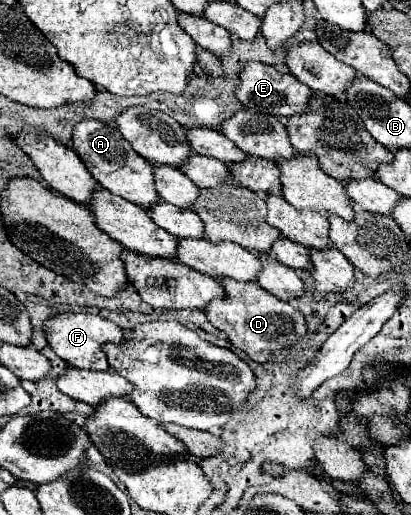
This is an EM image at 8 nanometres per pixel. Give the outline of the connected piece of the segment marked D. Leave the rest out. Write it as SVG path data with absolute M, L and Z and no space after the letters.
M218 277L226 295L220 301L210 301L204 307L208 321L220 329L230 343L244 351L252 361L264 363L272 357L272 353L282 351L284 347L294 345L296 341L306 337L306 319L304 315L290 303L272 297L266 289L262 289L256 281L234 281L230 277Z

